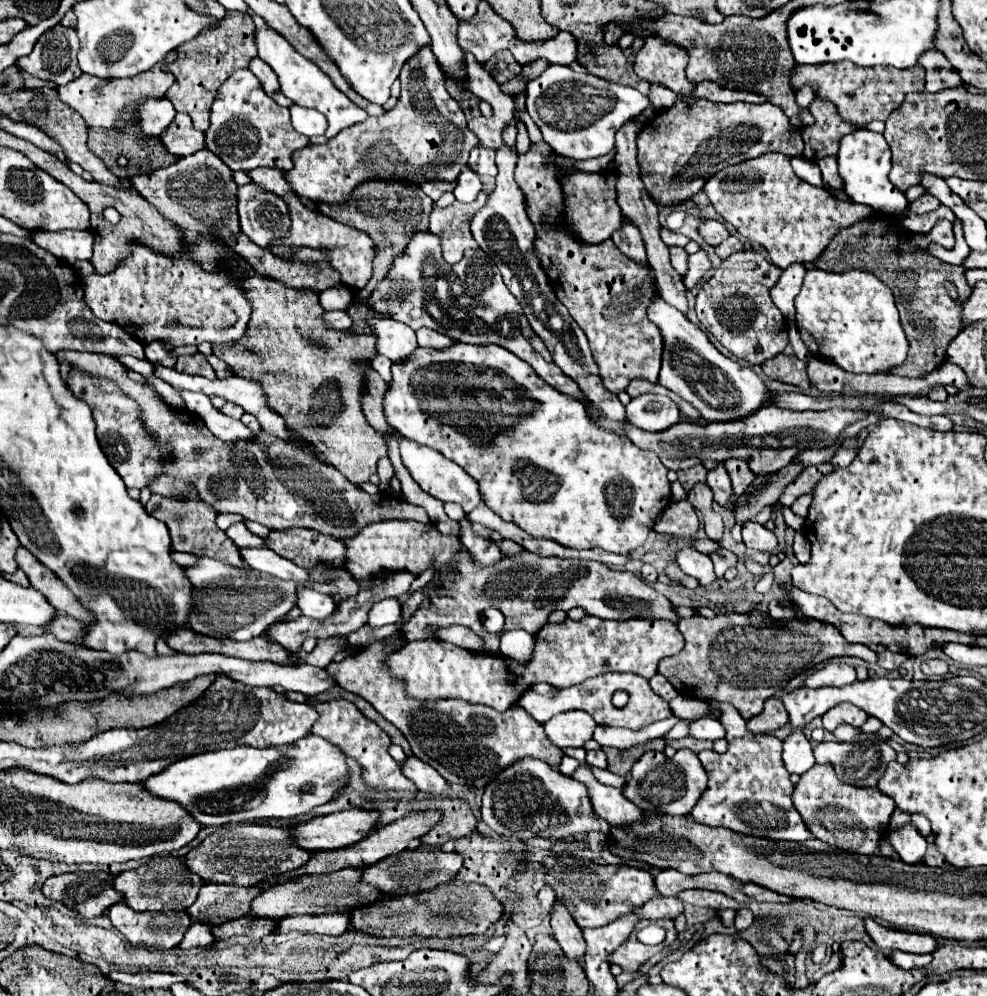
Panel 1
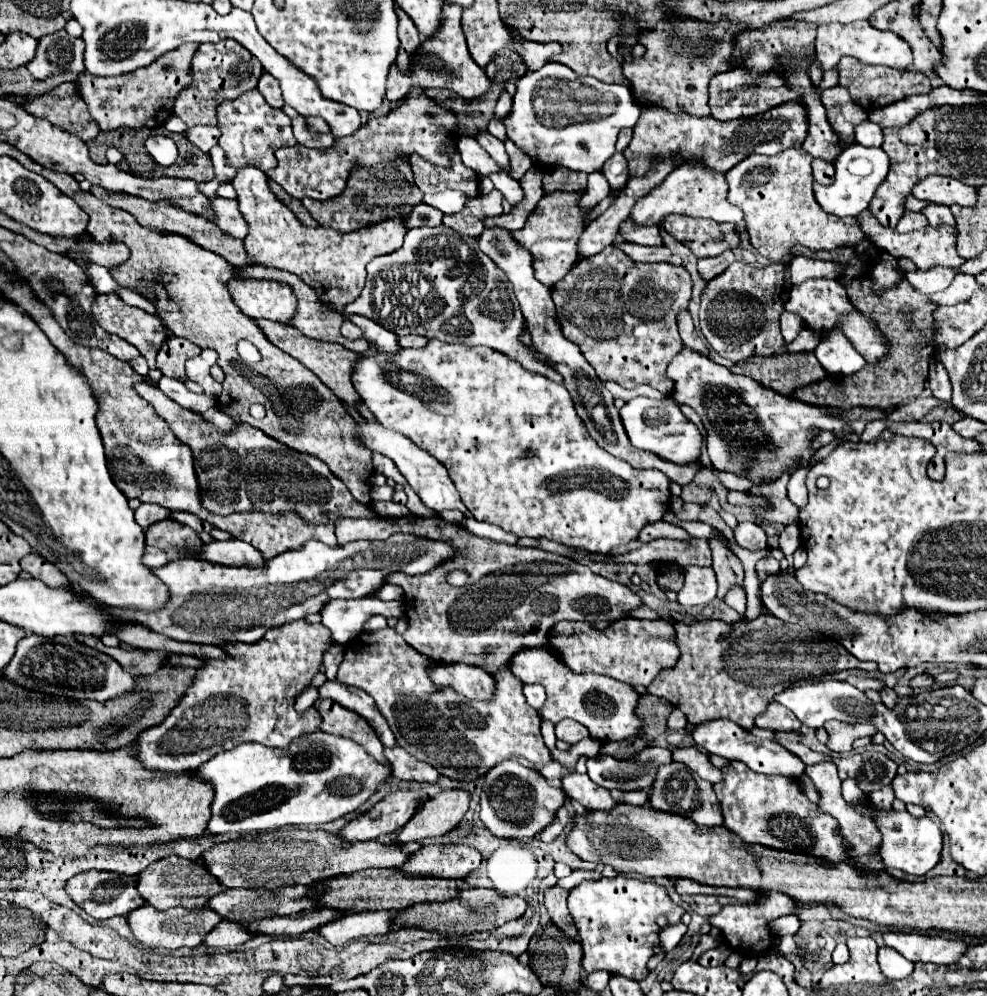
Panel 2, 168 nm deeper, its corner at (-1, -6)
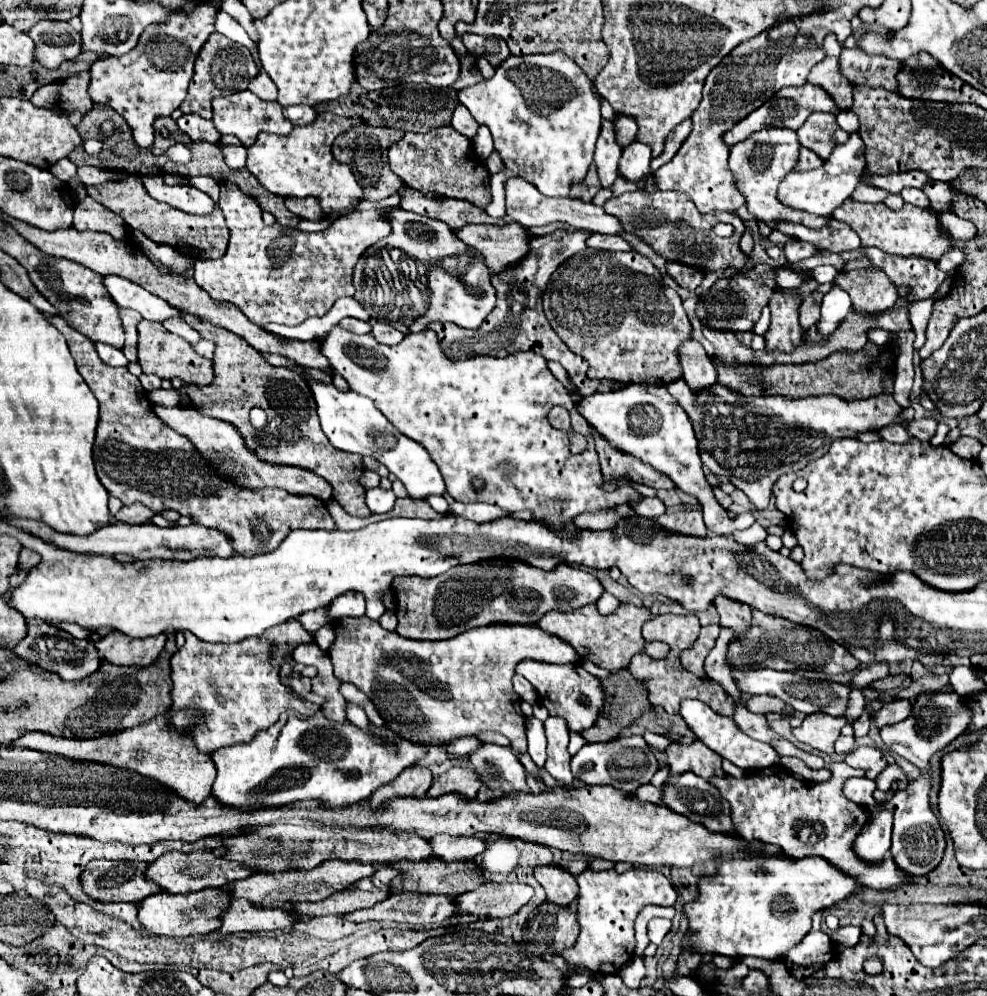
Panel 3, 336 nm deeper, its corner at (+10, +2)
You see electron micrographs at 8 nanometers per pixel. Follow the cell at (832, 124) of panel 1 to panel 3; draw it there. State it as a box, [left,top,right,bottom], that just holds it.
[808,56,852,110]

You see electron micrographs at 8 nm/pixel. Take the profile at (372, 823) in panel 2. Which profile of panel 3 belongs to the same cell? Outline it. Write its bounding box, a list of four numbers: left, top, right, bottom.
[370,766,432,808]

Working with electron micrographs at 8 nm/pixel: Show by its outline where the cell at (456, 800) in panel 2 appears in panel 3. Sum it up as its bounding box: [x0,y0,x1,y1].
[428,766,482,798]

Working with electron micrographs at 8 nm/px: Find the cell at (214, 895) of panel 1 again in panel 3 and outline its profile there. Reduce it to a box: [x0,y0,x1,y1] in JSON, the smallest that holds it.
[228,860,376,904]

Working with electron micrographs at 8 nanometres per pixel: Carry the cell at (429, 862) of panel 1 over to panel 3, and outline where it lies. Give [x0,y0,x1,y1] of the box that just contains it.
[430,836,486,860]

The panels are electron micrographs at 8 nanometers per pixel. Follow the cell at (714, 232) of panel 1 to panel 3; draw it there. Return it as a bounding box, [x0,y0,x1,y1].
[604,190,750,272]

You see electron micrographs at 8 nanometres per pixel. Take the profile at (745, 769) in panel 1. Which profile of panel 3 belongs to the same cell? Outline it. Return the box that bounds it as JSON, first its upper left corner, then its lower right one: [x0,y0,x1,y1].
[710,762,912,890]

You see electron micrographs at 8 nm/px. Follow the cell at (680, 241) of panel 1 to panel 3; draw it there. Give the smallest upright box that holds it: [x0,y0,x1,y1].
[506,180,622,234]

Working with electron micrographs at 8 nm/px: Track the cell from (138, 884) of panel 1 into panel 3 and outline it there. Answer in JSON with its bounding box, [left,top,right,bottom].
[146,850,256,894]

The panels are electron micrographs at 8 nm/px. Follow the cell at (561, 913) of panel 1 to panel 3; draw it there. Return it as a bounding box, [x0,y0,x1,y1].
[534,864,578,906]

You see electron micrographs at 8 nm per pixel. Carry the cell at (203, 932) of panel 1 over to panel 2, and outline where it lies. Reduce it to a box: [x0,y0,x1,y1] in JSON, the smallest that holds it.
[203,920,253,948]

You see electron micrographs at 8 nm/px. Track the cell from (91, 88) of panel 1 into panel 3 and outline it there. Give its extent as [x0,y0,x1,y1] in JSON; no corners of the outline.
[90,4,218,148]

